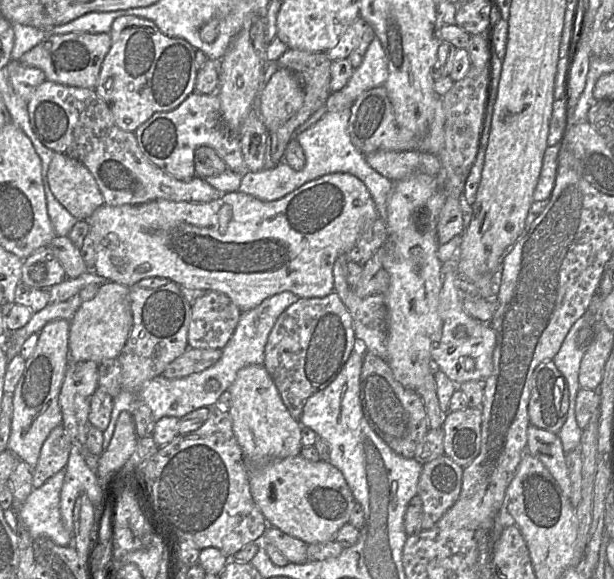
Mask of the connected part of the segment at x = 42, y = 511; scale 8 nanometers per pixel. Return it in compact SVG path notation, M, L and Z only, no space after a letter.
M66 467L50 477L41 487L33 488L25 502L16 510L18 518L32 539L44 536L60 546L67 546L71 534L63 526L59 503Z

